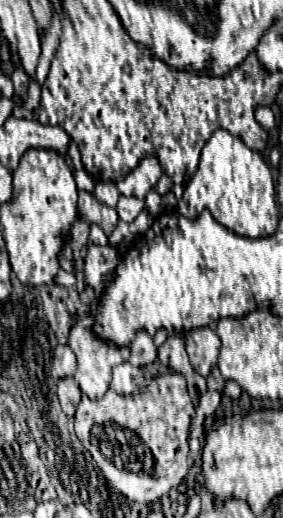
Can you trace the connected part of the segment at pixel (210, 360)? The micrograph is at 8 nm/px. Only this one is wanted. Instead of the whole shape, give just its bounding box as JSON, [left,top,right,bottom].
[186,326,220,378]

